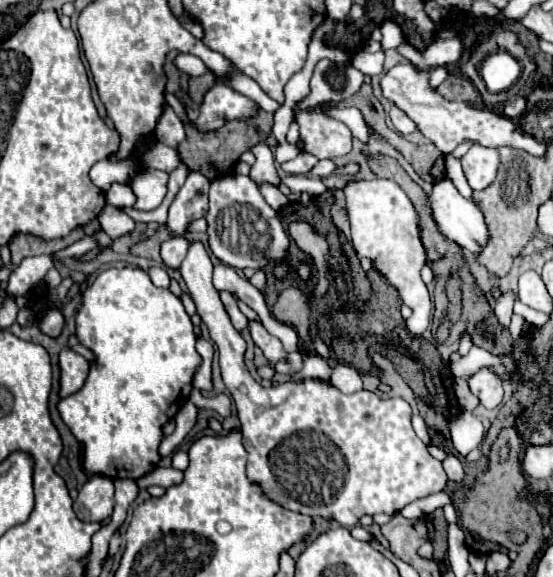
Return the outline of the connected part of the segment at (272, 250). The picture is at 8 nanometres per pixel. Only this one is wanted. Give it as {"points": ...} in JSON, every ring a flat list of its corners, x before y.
{"points":[[236,173,232,177,212,181,210,211,206,221,210,249,222,263,234,269,262,269,288,257,288,235,276,213,270,213,270,205,264,201,260,189,248,175]]}

